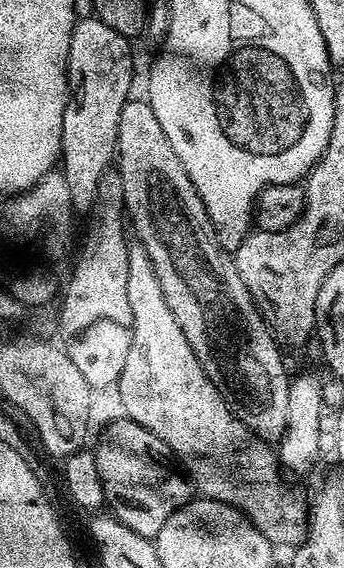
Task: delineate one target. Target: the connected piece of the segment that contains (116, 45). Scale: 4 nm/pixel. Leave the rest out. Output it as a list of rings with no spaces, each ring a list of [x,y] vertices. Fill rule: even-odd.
[[[95,16],[82,18],[73,27],[71,52],[69,53],[70,100],[63,116],[60,169],[71,192],[71,204],[78,215],[88,215],[97,202],[99,180],[114,165],[117,152],[117,125],[125,103],[130,101],[129,89],[133,86],[133,50],[130,39],[124,38],[115,28],[107,28]]]

